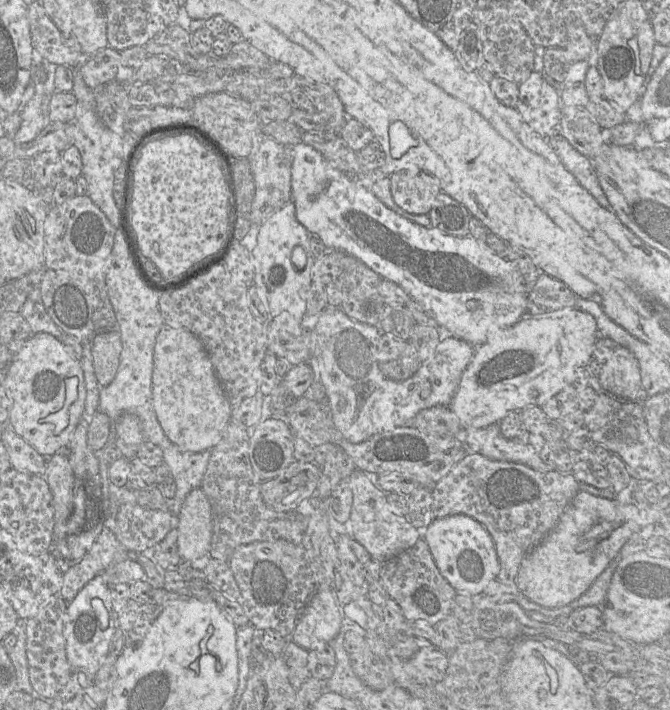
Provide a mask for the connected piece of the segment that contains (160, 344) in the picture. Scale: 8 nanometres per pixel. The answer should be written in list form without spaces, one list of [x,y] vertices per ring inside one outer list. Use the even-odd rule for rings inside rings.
[[[164,324],[154,348],[153,407],[168,439],[191,453],[211,451],[231,420],[232,406],[200,339],[184,328]]]

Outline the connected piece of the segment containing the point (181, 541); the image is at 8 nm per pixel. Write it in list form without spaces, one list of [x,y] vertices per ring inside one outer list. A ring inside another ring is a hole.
[[[201,488],[186,497],[177,517],[178,552],[183,561],[193,562],[209,555],[212,510]]]

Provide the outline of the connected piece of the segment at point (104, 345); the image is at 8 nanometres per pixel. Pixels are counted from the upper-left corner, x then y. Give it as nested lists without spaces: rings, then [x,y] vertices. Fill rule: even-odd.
[[[119,331],[96,333],[91,341],[91,352],[96,379],[101,387],[108,386],[120,365],[122,341]]]

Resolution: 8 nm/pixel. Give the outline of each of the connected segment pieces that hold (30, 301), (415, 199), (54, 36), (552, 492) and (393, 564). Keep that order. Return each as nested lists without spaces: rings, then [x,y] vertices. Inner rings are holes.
[[[33,286],[20,310],[20,314],[29,324],[33,334],[49,333],[60,340],[64,335],[46,312],[39,286]]]
[[[421,169],[400,170],[390,176],[394,202],[409,214],[428,215],[441,192],[438,180]]]
[[[33,1],[28,6],[28,19],[34,50],[43,60],[71,68],[79,68],[86,60],[58,29],[40,2]]]
[[[468,452],[446,476],[431,487],[432,514],[433,518],[465,514],[480,522],[495,545],[499,560],[496,579],[504,583],[515,583],[523,558],[551,532],[579,488],[580,483],[572,473],[561,473],[556,469],[536,470],[524,463],[493,460],[479,453]]]
[[[418,539],[409,549],[381,562],[379,581],[400,607],[406,621],[426,621],[434,626],[452,614],[456,590],[440,574],[427,543]]]

